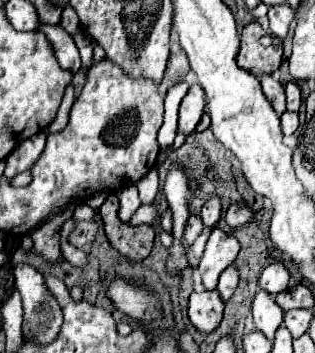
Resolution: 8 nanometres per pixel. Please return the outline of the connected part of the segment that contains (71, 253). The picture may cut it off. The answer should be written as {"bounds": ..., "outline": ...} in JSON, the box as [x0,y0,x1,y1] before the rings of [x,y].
{"bounds":[62,219,88,267],"outline":[[[70,219],[70,221],[66,223],[66,227],[62,227],[62,255],[64,255],[72,265],[84,267],[84,265],[88,263],[88,261],[86,261],[86,253],[80,251],[80,249],[76,249],[76,247],[72,247],[72,245],[68,243],[68,235],[70,235],[72,229],[74,229],[74,219]]]}

